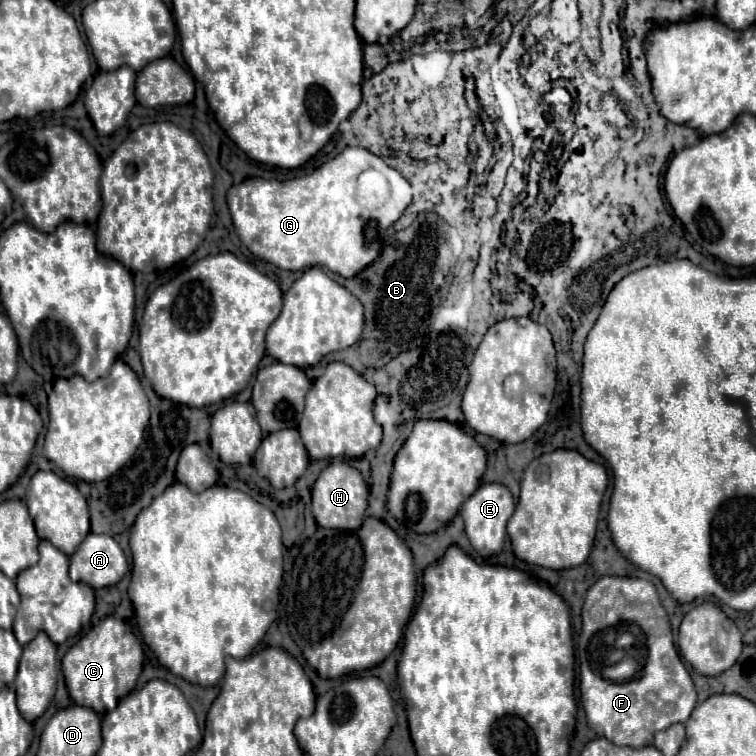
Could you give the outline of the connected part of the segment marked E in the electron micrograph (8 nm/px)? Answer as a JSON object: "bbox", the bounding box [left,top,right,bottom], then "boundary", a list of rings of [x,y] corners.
{"bbox":[460,483,514,557],"boundary":[[[500,483],[480,485],[478,491],[466,499],[466,503],[460,509],[460,515],[466,525],[466,535],[480,557],[492,557],[502,551],[502,543],[506,537],[506,523],[510,521],[512,513],[514,513],[512,493],[508,491],[508,487]]]}

